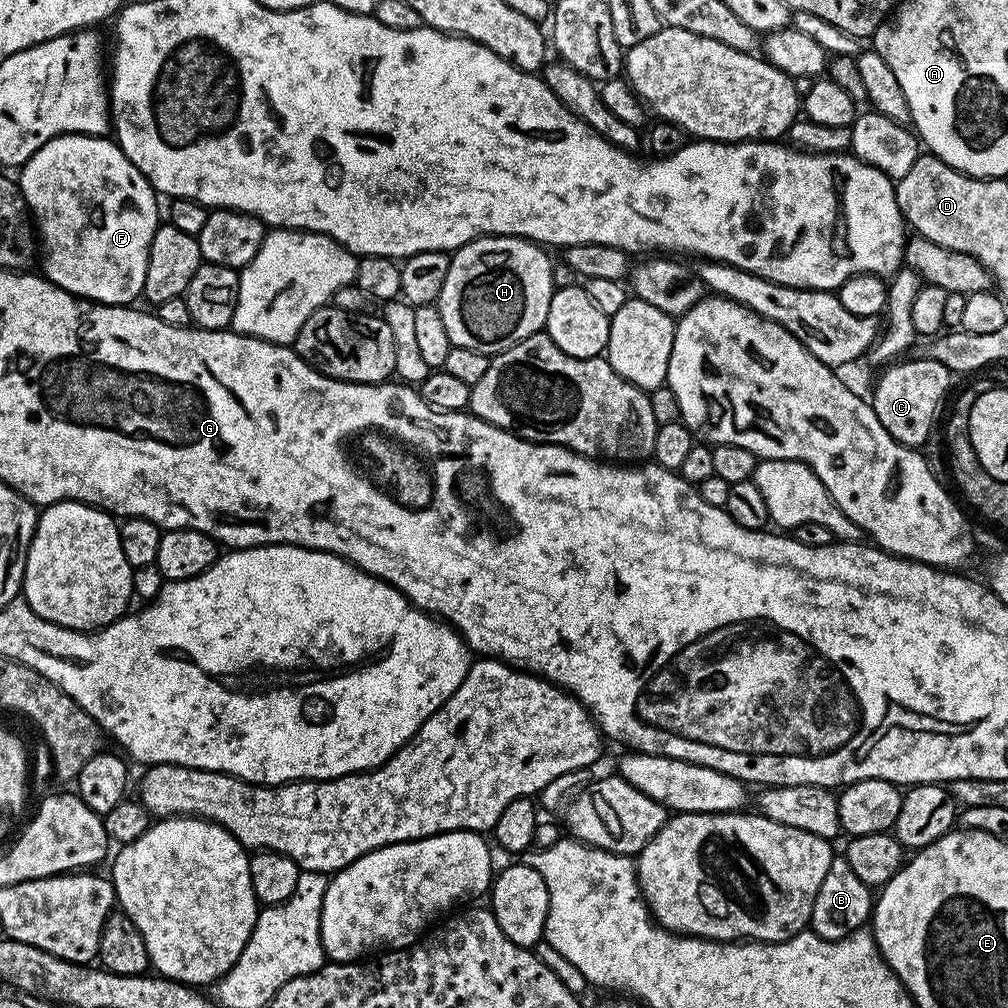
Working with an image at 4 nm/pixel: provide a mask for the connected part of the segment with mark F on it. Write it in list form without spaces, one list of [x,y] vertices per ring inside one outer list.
[[[75,134],[55,136],[53,140],[42,145],[19,169],[18,183],[20,193],[24,196],[31,215],[34,217],[34,224],[38,229],[43,251],[44,248],[48,251],[44,256],[44,269],[42,269],[43,275],[47,279],[51,280],[53,284],[57,284],[62,290],[72,293],[73,296],[91,300],[97,304],[128,306],[133,303],[132,299],[135,296],[139,297],[143,293],[144,283],[146,282],[146,266],[150,254],[150,242],[154,238],[158,227],[158,219],[156,220],[158,193],[152,187],[151,182],[138,170],[138,166],[134,166],[134,162],[130,162],[130,158],[126,158],[126,154],[120,149],[115,139],[105,138],[104,136],[78,136]]]

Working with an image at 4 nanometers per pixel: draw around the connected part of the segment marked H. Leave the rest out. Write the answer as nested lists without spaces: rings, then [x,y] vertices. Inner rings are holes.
[[[477,236],[469,244],[455,249],[451,253],[450,271],[446,273],[446,282],[438,307],[446,334],[450,334],[452,347],[466,346],[466,350],[478,350],[495,354],[504,352],[510,346],[530,338],[547,325],[550,298],[553,294],[552,266],[553,257],[547,256],[541,245],[526,240],[522,236]]]

